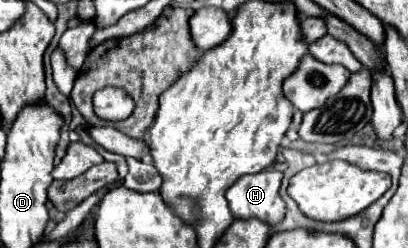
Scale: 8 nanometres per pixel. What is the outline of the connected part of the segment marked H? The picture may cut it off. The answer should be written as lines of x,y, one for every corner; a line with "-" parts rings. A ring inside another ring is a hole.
274,169
240,177
226,191
226,199
232,215
238,219
256,217
272,227
280,223
286,213
286,205
278,195
280,179
282,173

